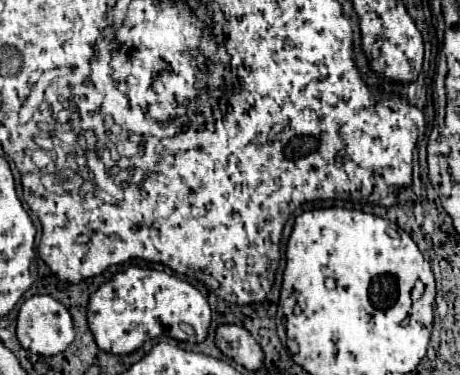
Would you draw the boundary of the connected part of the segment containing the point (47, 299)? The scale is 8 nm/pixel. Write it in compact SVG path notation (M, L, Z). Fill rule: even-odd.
M32 296L20 306L16 334L22 348L40 356L56 356L74 342L74 324L64 304L60 304L52 296Z

